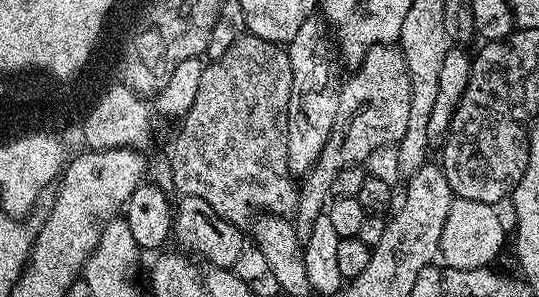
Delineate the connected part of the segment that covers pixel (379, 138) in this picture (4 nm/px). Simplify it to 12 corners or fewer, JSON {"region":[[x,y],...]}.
{"region":[[376,46],[339,89],[331,138],[300,199],[314,221],[342,165],[397,143],[411,84]]}

